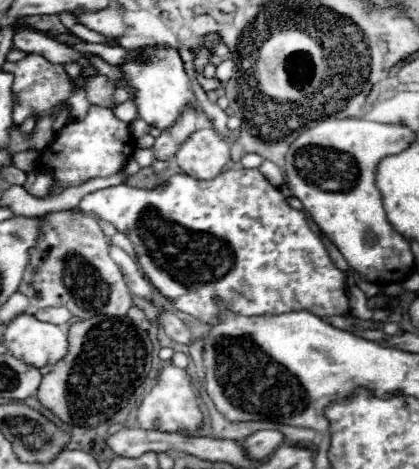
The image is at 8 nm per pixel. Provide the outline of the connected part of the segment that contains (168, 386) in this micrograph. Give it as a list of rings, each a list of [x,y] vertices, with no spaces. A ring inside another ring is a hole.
[[[166,365],[160,369],[160,381],[144,397],[138,409],[138,421],[142,429],[158,431],[196,431],[202,425],[202,411],[196,401],[196,391],[188,379],[188,373],[176,365]]]

